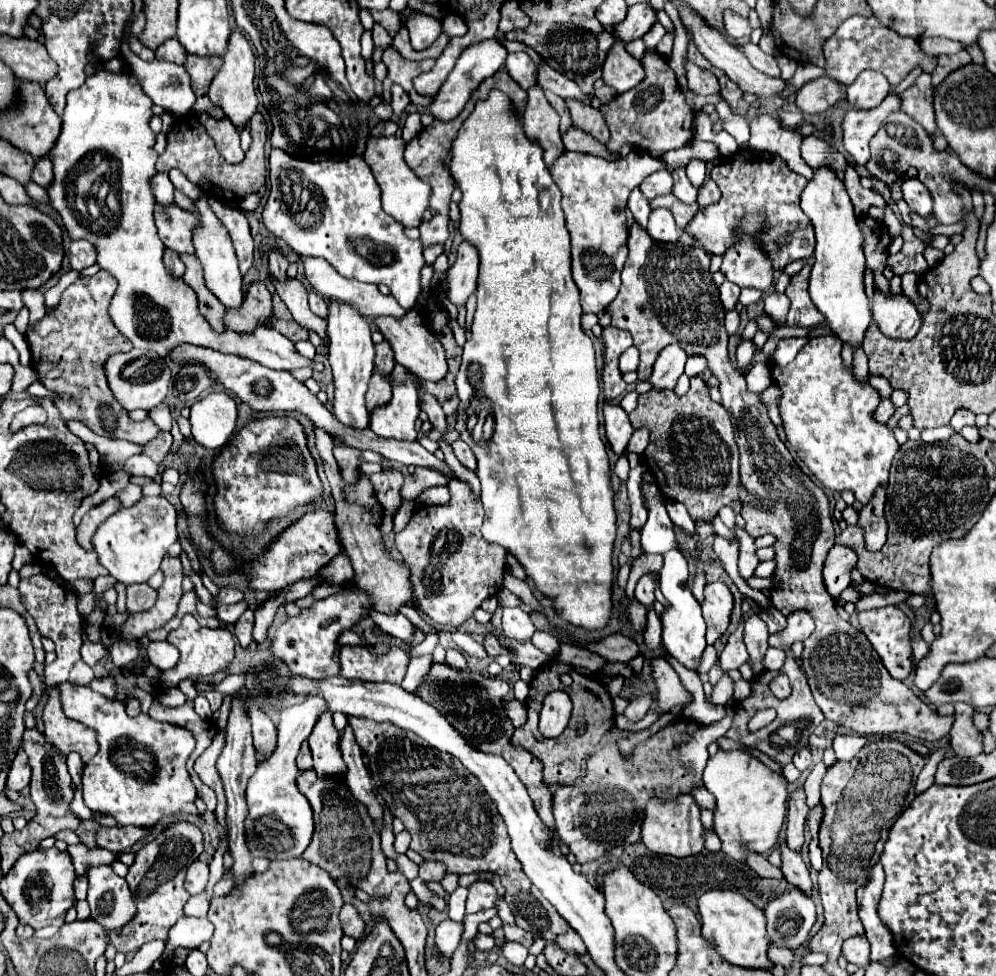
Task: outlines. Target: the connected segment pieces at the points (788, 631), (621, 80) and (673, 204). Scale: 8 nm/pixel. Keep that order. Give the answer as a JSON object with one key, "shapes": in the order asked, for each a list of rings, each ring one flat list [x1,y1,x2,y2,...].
{"shapes":[[[793,613,787,617,787,625,777,635,769,636,769,646,777,649,789,649,795,641,805,641,815,629,815,621,809,613]],[[617,41,603,63,603,81,617,89,617,93,625,93,633,89,639,81,643,81,643,77,645,73,639,59,629,55,625,51,625,45]],[[673,195,653,199,653,201,651,201,651,207,653,207,653,209,655,209,655,207,667,207,667,209,671,209,671,213,673,213,679,229,685,229,685,225,693,219,693,215,695,215,697,209,699,209,697,203,685,205,685,203,681,203,681,201,679,201,677,197,673,197]]]}

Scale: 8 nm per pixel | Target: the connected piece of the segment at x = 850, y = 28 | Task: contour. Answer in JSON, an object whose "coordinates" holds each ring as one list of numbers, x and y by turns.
{"coordinates":[[853,15,849,17,837,33,825,43,825,73,827,77,833,77,841,85,851,85,857,75,865,69,881,71,891,87,897,87,913,69,921,69,923,73,933,73,937,67,937,57,925,55,919,47,919,41,909,37,899,37,895,31,887,29,885,25,879,25,877,17,861,17]]}

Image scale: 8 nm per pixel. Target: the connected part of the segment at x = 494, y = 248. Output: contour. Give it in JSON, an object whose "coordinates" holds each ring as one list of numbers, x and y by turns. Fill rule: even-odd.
{"coordinates":[[491,91,487,101,479,101,473,109,473,113,467,117,463,127,459,129,457,139,453,141,451,149,451,161,447,163,451,175,455,177,463,199,459,203,461,209,461,235,465,241,471,241,471,245,477,247,481,263,479,263,479,281,477,281,477,311,471,327,471,339,469,343,463,345,463,363,457,373,457,395,461,399,459,409,457,409,457,433,461,441,465,441,475,457,477,457,477,477,481,481,481,501,485,505,485,521,481,525,481,533,485,541,501,545,507,553,511,553,521,567,525,569,527,577,535,583,537,591,553,601,555,613,575,625,583,627,587,631,595,629,605,629,611,621,613,613,613,583,615,583,615,573,613,573,613,541,615,541,615,507,613,507,613,487,611,487,611,465,609,457,605,451,605,445,599,437,599,421,597,421,597,399,599,399,599,379,597,379,597,367,595,367,595,349,591,339,583,333,581,329,581,305,579,305,579,289,571,279,571,251,569,251,569,233,565,229,565,217,561,211,561,191,557,189,555,181,551,179,549,167,543,163,543,149,539,143,527,139,523,131,523,121,511,109,511,103,507,97,499,91],[485,397,495,413,495,433,493,439,487,445,479,445,473,441,471,433,467,431,467,409,469,405]]}

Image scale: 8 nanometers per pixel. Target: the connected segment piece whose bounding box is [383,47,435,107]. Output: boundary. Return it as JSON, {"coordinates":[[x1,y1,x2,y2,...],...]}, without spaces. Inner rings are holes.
{"coordinates":[[387,47,385,53,383,53,383,63,387,65,389,69,389,79,393,83,399,83,403,89,407,89,407,93,411,95,411,101,419,107,427,107,431,105,431,97,423,97,415,91,413,87,413,79,419,75,419,73,425,73,429,71,433,65,435,65,435,59,423,59,419,63,411,63,407,59,401,57,401,53,395,49,395,47]]}

